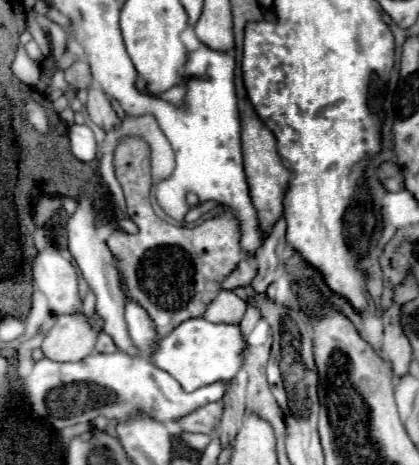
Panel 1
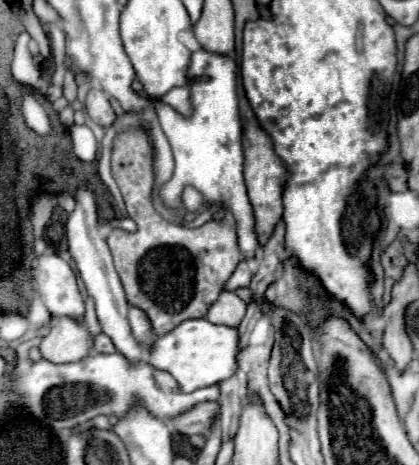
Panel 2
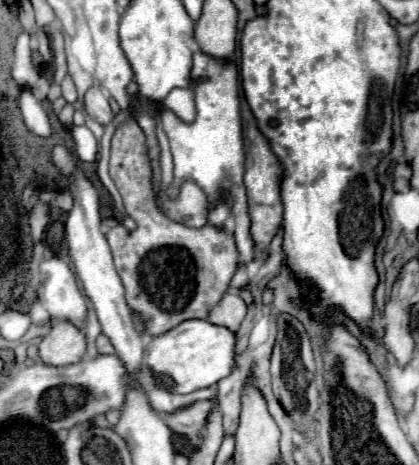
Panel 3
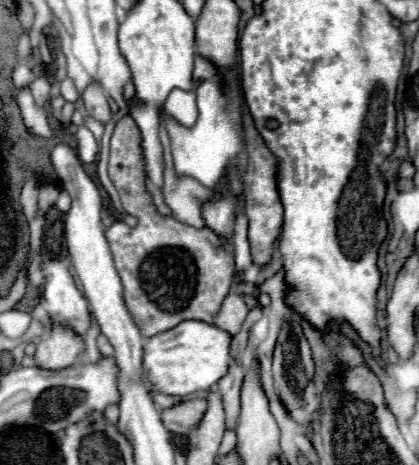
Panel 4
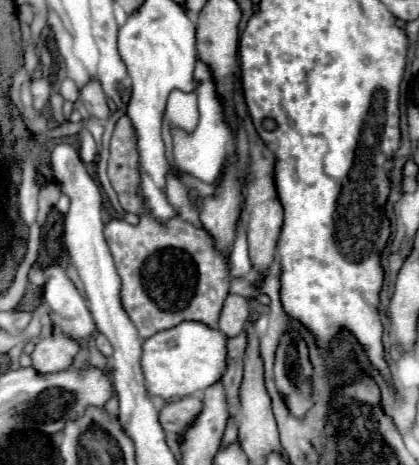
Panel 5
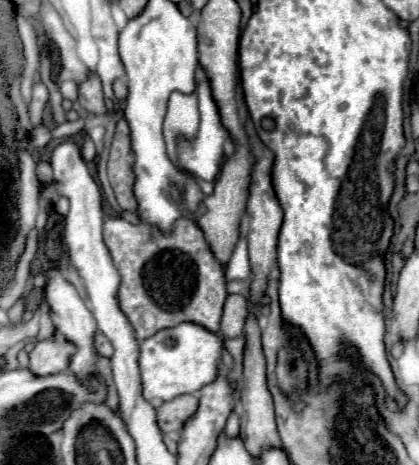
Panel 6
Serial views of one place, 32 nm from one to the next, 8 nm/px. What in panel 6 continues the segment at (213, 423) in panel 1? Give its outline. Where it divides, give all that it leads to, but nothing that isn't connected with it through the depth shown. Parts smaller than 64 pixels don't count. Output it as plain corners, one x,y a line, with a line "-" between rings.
182,394
170,402
162,402
156,408
156,420
158,428
162,432
178,432
184,426
184,420
196,412
196,396
194,394

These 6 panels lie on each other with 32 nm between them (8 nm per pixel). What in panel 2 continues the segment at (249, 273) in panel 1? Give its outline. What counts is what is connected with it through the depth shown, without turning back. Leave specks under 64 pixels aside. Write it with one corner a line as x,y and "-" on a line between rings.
240,262
236,272
232,274
232,278
228,280
226,288
228,290
236,290
236,288
242,288
242,286
248,286
250,284
250,270
248,270
248,264
246,262

